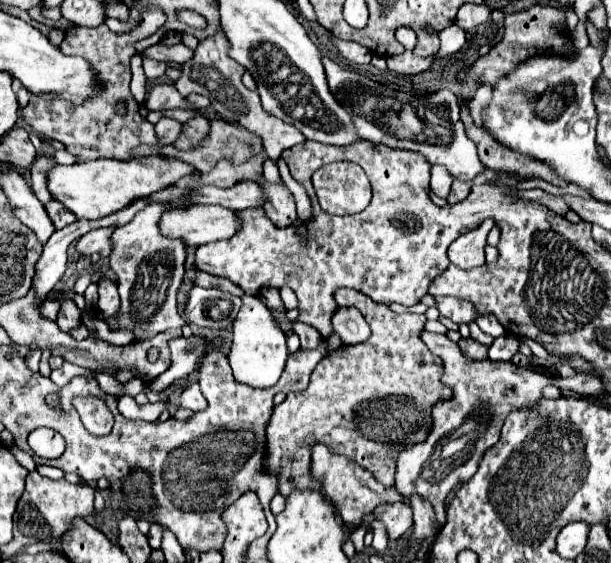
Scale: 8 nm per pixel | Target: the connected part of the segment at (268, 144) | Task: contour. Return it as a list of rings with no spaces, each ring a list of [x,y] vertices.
[[[212,36],[206,38],[204,42],[198,44],[198,48],[194,50],[192,60],[188,60],[182,68],[182,76],[176,80],[176,88],[182,96],[188,96],[192,92],[202,94],[210,100],[212,108],[228,122],[240,124],[256,134],[260,134],[264,138],[264,150],[272,160],[278,160],[282,150],[288,150],[300,142],[304,142],[304,136],[300,134],[300,130],[296,130],[294,126],[288,126],[286,122],[280,122],[280,118],[264,112],[260,96],[256,92],[250,92],[244,84],[242,84],[242,76],[246,72],[246,68],[242,64],[238,64],[236,60],[230,58],[230,42],[224,36]]]

